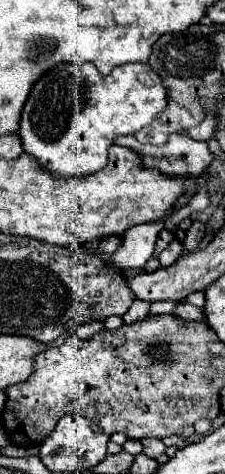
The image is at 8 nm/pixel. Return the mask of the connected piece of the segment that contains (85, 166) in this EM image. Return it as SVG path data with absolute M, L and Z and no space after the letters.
M60 64L54 70L46 72L36 86L32 88L28 102L22 110L22 120L20 120L20 140L26 150L26 154L34 156L36 162L56 174L56 176L88 176L98 170L102 170L108 162L108 148L114 142L116 136L122 134L134 134L152 120L156 120L162 110L168 106L166 100L166 88L162 86L160 78L146 66L146 64L124 64L116 66L112 74L100 76L96 66L88 64Z

